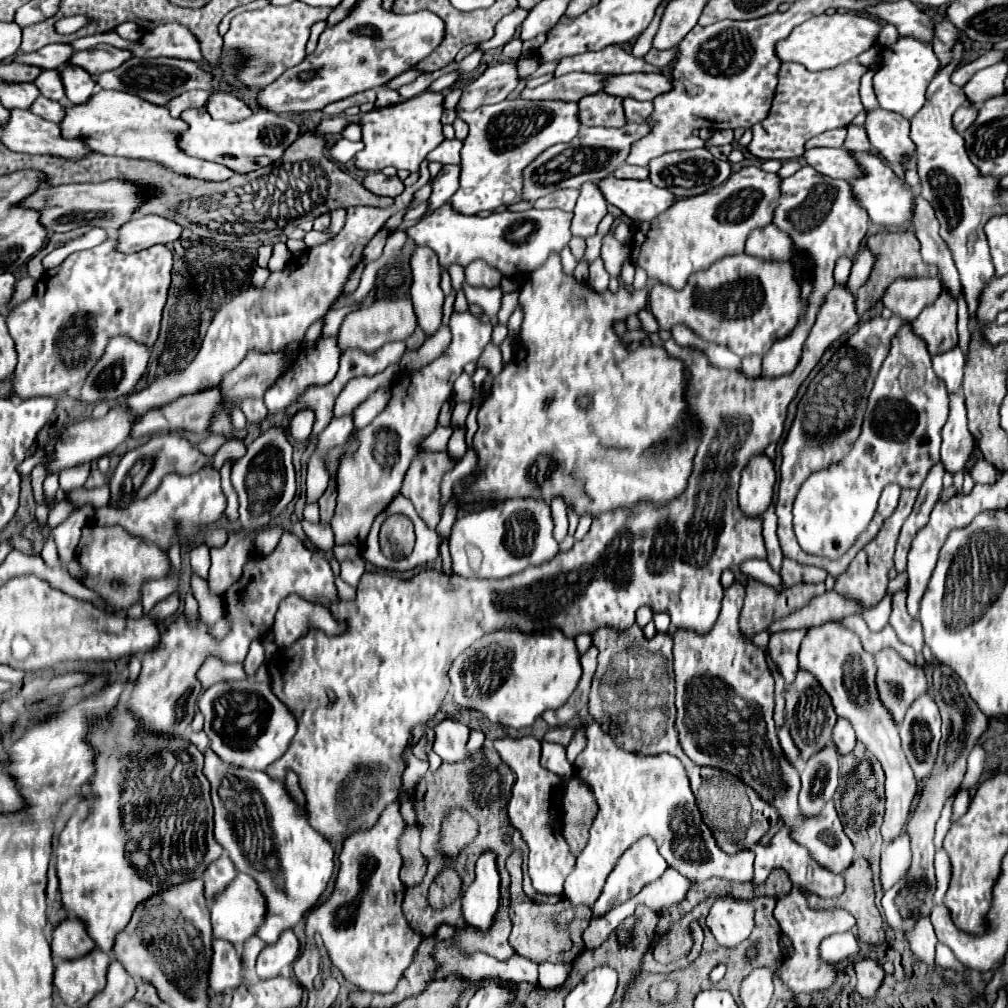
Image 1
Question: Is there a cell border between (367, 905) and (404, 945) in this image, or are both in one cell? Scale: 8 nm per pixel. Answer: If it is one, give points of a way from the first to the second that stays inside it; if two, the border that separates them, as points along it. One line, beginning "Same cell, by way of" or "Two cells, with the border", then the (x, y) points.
Same cell, by way of (380, 934), (392, 936)

